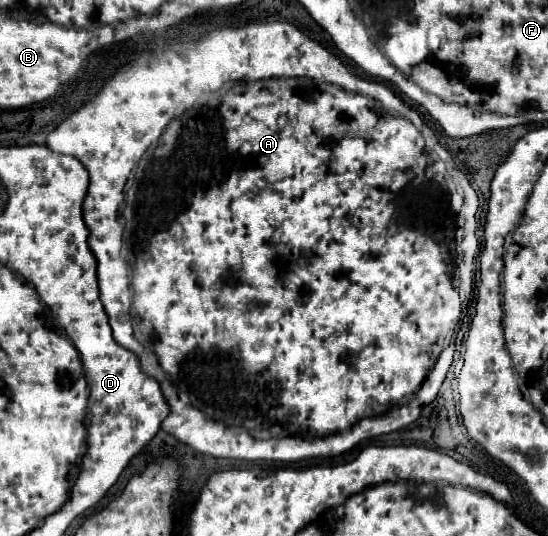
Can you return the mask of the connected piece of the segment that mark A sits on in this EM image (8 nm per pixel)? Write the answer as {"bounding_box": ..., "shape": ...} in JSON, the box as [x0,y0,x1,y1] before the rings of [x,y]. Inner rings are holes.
{"bounding_box":[46,22,478,462],"shape":[[[264,22],[264,24],[248,24],[248,26],[244,26],[244,28],[224,28],[224,30],[214,30],[214,32],[206,34],[204,38],[200,38],[198,42],[184,44],[184,46],[180,46],[178,50],[166,50],[166,52],[162,52],[162,54],[150,54],[150,52],[136,54],[128,66],[120,68],[120,70],[118,70],[118,72],[104,84],[104,88],[100,90],[100,94],[98,94],[92,102],[84,104],[78,112],[74,112],[70,118],[66,118],[66,120],[64,120],[54,132],[50,132],[48,138],[46,138],[46,146],[48,146],[50,150],[54,150],[54,152],[58,152],[58,154],[70,154],[70,156],[78,158],[78,160],[86,166],[86,170],[88,170],[88,174],[90,174],[90,186],[88,186],[88,194],[86,194],[86,200],[84,200],[84,222],[86,222],[86,226],[88,226],[88,230],[90,230],[88,244],[90,244],[90,248],[92,248],[92,252],[94,252],[94,256],[96,256],[96,260],[98,260],[100,300],[102,300],[102,304],[104,304],[104,308],[106,308],[106,314],[108,314],[108,318],[110,318],[110,326],[112,326],[112,330],[114,330],[114,338],[116,338],[116,342],[118,342],[120,346],[132,350],[132,352],[140,358],[140,362],[142,362],[142,370],[146,370],[146,374],[154,376],[154,378],[160,382],[162,392],[164,392],[164,396],[166,396],[166,400],[168,400],[168,404],[170,404],[170,410],[172,410],[172,412],[166,416],[166,420],[162,422],[162,430],[166,430],[168,434],[176,436],[180,442],[192,446],[194,450],[198,450],[198,452],[202,452],[202,454],[210,454],[210,456],[214,456],[214,458],[276,460],[276,462],[298,462],[298,460],[306,460],[306,458],[330,458],[330,456],[344,454],[344,452],[352,450],[354,446],[358,446],[360,442],[364,442],[364,440],[368,440],[368,438],[374,438],[374,436],[380,436],[380,434],[388,434],[388,432],[394,432],[394,430],[400,430],[400,428],[406,428],[408,424],[412,424],[412,422],[420,416],[420,408],[426,406],[426,404],[430,404],[430,402],[436,398],[436,394],[438,394],[438,390],[440,390],[440,386],[442,386],[442,382],[444,382],[444,376],[446,376],[446,372],[448,372],[448,368],[450,368],[450,364],[452,364],[454,348],[446,348],[446,350],[442,352],[442,342],[444,342],[444,336],[446,336],[446,332],[450,330],[452,322],[460,316],[460,298],[458,298],[458,290],[454,288],[454,276],[456,276],[456,268],[458,268],[456,262],[460,262],[458,256],[464,254],[464,248],[466,248],[468,244],[478,244],[476,234],[474,234],[474,232],[476,232],[476,218],[472,218],[472,216],[474,216],[474,214],[472,214],[474,208],[472,208],[472,206],[462,206],[462,196],[458,196],[458,192],[454,192],[454,196],[450,196],[450,192],[438,192],[438,188],[442,188],[442,184],[446,184],[446,164],[442,164],[442,155],[451,155],[451,151],[447,147],[450,146],[452,137],[448,136],[446,132],[442,130],[442,132],[439,131],[439,134],[435,131],[436,140],[434,140],[434,138],[432,138],[432,140],[426,140],[426,136],[422,136],[422,132],[424,132],[424,122],[420,120],[420,116],[418,116],[412,108],[408,108],[400,98],[396,98],[396,96],[392,94],[392,90],[387,86],[384,86],[384,84],[365,80],[354,74],[349,69],[348,65],[352,63],[356,66],[358,65],[343,52],[342,54],[347,58],[346,60],[338,59],[334,54],[330,54],[322,44],[318,44],[318,42],[312,40],[312,38],[308,38],[306,34],[302,34],[296,26],[292,26],[292,24],[288,24],[288,22]],[[296,76],[306,76],[306,78],[314,78],[314,80],[262,80],[262,78],[296,78]],[[244,78],[246,78],[246,80],[256,80],[256,82],[234,82],[234,84],[228,88],[228,92],[219,91],[224,82],[244,80]],[[176,116],[180,116],[182,120],[176,120],[176,122],[170,126],[170,132],[166,134],[166,140],[168,140],[168,136],[172,136],[170,142],[174,142],[174,144],[170,144],[170,148],[156,148],[156,150],[148,156],[146,166],[140,168],[140,170],[134,174],[132,184],[130,184],[130,188],[128,188],[128,192],[126,192],[126,200],[124,200],[124,184],[126,184],[126,180],[128,180],[128,174],[130,174],[132,168],[138,164],[138,160],[142,158],[142,154],[144,154],[152,144],[158,142],[158,138],[162,136],[162,132],[164,132],[164,128],[168,126],[168,122],[170,122],[172,118],[176,118]],[[122,202],[124,202],[124,208],[122,208],[124,236],[122,236],[122,226],[120,226],[120,222],[118,222],[118,206],[120,206]],[[128,262],[130,262],[132,272],[134,272],[134,278],[132,278],[132,288],[134,288],[134,316],[136,316],[140,322],[144,322],[146,326],[150,326],[150,332],[152,332],[152,334],[156,334],[158,340],[156,340],[154,352],[156,352],[158,358],[152,354],[152,350],[150,350],[148,346],[144,346],[144,344],[134,336],[134,328],[132,328],[132,324],[130,324],[130,320],[132,320],[132,318],[130,318],[132,290],[130,290],[130,266],[128,266]],[[170,380],[174,382],[174,386],[176,386],[180,392],[184,390],[184,392],[190,396],[190,402],[192,402],[196,408],[192,408],[190,404],[182,404],[182,402],[180,402],[178,392],[176,392],[176,388],[172,386]],[[414,392],[416,392],[416,400],[410,400],[410,404],[406,404],[406,406],[398,406],[402,398],[408,398],[408,396],[412,396]],[[244,430],[248,430],[248,432],[250,432],[252,436],[256,436],[256,438],[260,438],[260,436],[282,436],[282,434],[286,434],[286,438],[256,440],[256,438],[252,438],[252,436],[250,436],[248,432],[244,432]],[[288,434],[314,434],[314,436],[326,436],[326,438],[306,440],[306,438],[288,436]]]}

